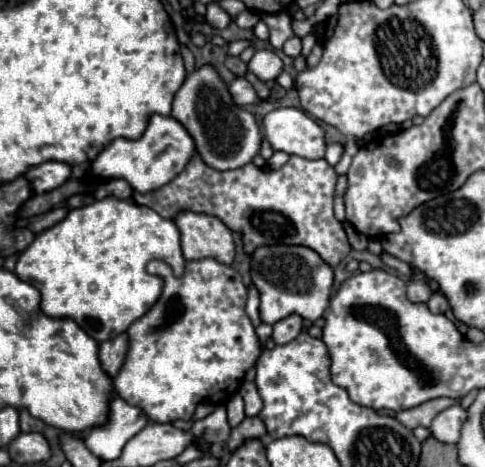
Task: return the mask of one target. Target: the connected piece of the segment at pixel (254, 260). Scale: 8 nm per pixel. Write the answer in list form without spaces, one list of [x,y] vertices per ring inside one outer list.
[[[269,244],[259,246],[251,254],[251,280],[259,290],[259,316],[265,324],[275,324],[289,314],[301,314],[305,320],[315,322],[329,306],[333,286],[333,270],[321,256],[307,246]]]

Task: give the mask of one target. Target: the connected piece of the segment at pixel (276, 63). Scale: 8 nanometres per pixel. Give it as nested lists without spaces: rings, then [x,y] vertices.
[[[257,50],[247,68],[263,82],[275,80],[283,72],[283,62],[273,50]]]

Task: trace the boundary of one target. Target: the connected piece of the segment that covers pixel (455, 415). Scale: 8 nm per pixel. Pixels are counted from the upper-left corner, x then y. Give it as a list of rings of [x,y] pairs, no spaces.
[[[459,404],[441,410],[429,426],[433,438],[437,438],[439,442],[447,442],[447,444],[459,442],[459,432],[465,422],[465,414],[467,410],[463,410]]]

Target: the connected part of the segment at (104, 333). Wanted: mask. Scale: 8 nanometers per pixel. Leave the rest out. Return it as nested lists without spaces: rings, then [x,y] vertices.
[[[105,198],[89,206],[75,208],[67,218],[53,228],[35,236],[27,250],[19,256],[15,274],[41,292],[41,310],[51,318],[71,318],[97,342],[105,342],[123,334],[129,324],[141,318],[161,296],[163,280],[147,272],[151,260],[167,262],[181,276],[181,242],[173,220],[161,218],[147,206],[137,206],[133,200]]]

